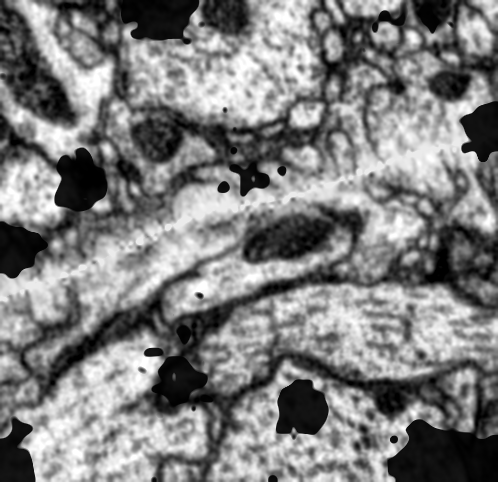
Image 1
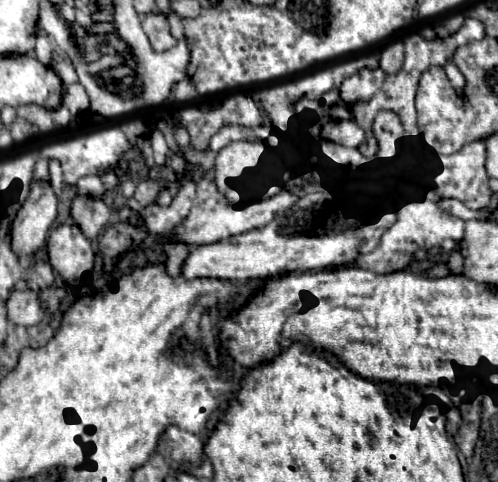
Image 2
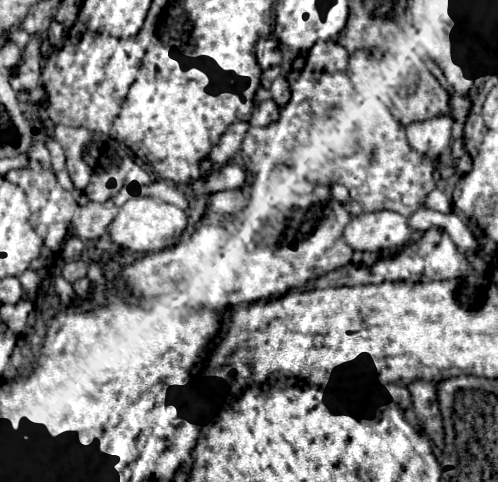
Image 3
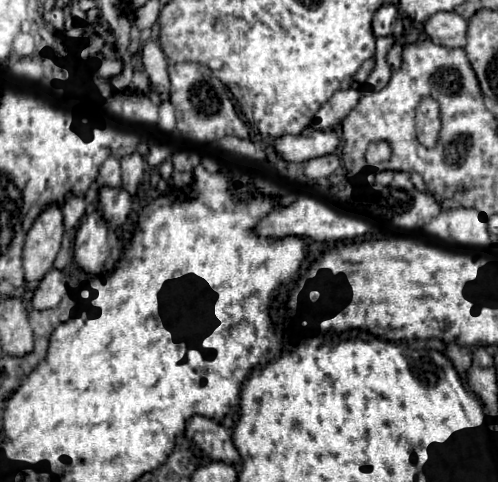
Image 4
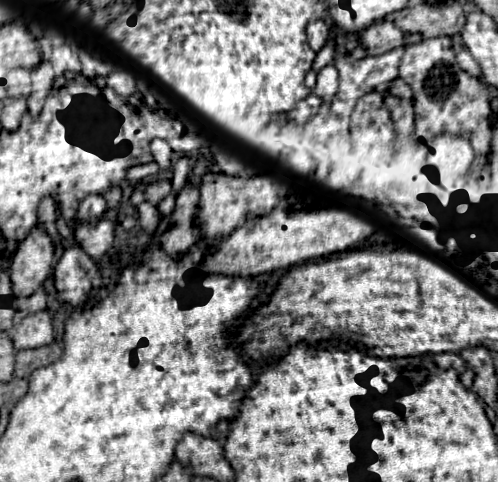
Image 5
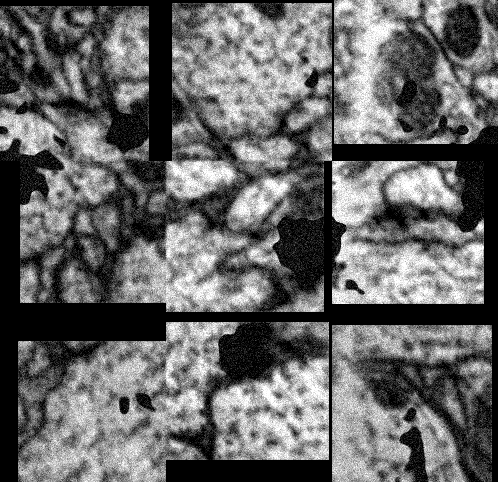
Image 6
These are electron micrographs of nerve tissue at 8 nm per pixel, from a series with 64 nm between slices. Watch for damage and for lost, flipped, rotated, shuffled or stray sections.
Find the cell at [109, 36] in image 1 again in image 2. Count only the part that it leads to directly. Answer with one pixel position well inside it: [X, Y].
[189, 7]

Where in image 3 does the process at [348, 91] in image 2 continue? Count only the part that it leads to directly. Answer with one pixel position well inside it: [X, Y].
[268, 112]

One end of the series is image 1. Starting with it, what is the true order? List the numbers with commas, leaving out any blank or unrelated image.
1, 2, 5, 3, 4, 6

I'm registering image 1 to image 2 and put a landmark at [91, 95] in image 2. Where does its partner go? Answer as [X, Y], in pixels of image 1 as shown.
[22, 122]

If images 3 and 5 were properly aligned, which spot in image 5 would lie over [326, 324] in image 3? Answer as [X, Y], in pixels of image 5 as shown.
[380, 293]

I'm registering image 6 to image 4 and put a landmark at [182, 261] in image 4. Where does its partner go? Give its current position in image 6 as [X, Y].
[164, 295]

